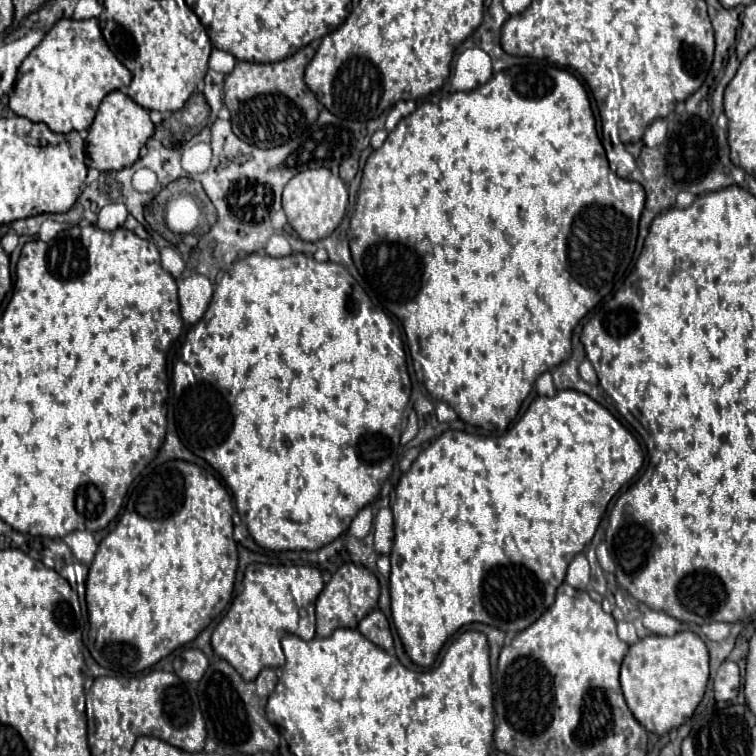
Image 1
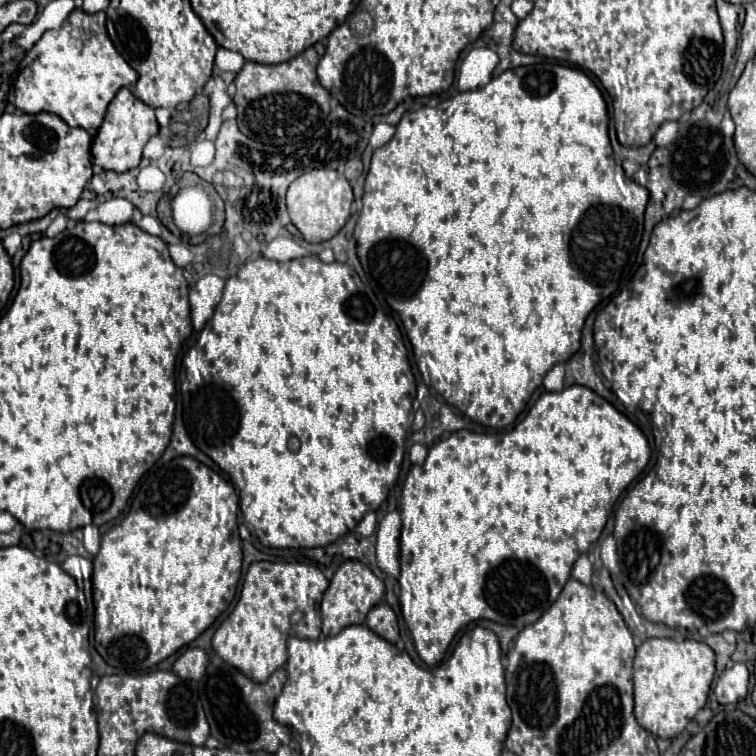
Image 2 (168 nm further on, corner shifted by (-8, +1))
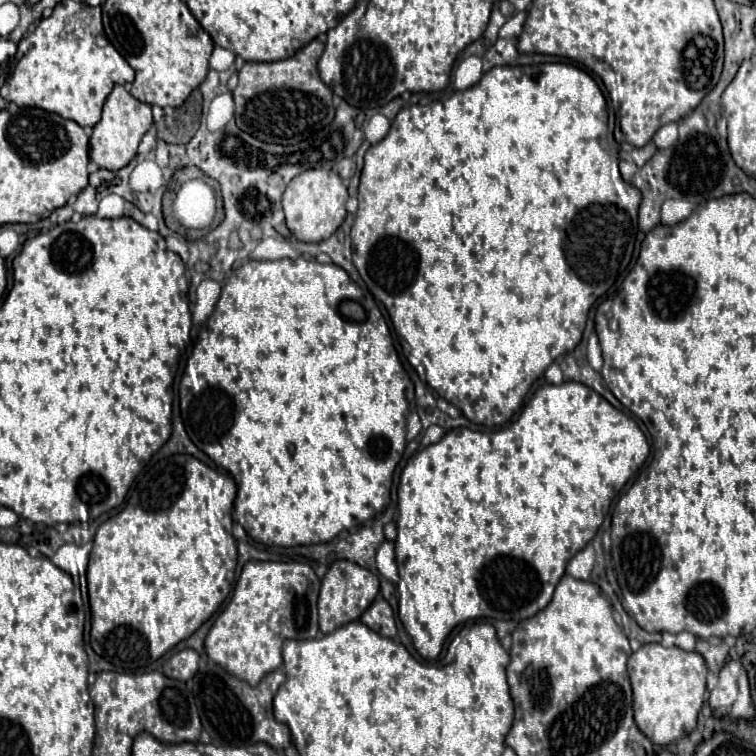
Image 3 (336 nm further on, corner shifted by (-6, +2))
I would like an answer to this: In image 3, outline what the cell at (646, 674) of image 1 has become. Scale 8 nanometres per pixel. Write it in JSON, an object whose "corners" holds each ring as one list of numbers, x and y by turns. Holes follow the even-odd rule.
{"corners":[[647,643,629,657,629,677,633,687,635,723,645,737,657,745,667,745,695,729,697,715,705,701,707,679,707,665,701,653]]}

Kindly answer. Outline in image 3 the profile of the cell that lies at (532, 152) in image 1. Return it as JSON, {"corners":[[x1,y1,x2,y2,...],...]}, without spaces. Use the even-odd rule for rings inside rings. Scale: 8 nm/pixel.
{"corners":[[567,63,505,65,493,67,477,85,455,91,445,101,401,109,393,119,387,137,371,145,365,153,359,185,359,211,350,232,353,263,367,289,387,307,403,352,421,380,473,423,489,427,509,423,521,409,533,381,537,381,561,353,569,353,577,347,591,305,600,298,605,301,613,297,621,287,615,282,629,266,635,244,638,244,635,237,641,191,623,181,617,167,618,154,607,143,608,132,605,97,593,77,583,69]]}

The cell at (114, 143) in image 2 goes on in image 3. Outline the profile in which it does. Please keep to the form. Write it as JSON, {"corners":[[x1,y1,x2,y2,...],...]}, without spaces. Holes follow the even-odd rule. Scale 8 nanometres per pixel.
{"corners":[[115,85,115,89,111,91,103,105,101,121,93,127,93,149,89,149,91,161,109,171,123,169,125,165,129,165,131,159,137,157,137,147,151,125,153,125,151,107,147,103,137,101,123,85]]}

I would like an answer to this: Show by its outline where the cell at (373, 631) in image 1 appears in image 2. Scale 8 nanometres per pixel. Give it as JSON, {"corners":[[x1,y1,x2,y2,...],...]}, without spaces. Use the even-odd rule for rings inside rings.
{"corners":[[381,602,377,606,371,608,371,612,367,614,367,622,365,622,375,634,379,634,381,638,385,638,387,642,395,644,399,640,399,628,397,628,397,616,391,610,389,604]]}

